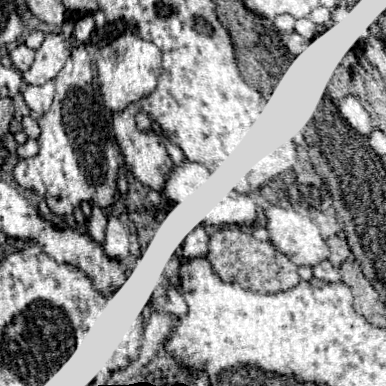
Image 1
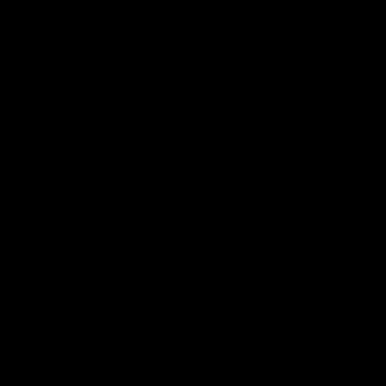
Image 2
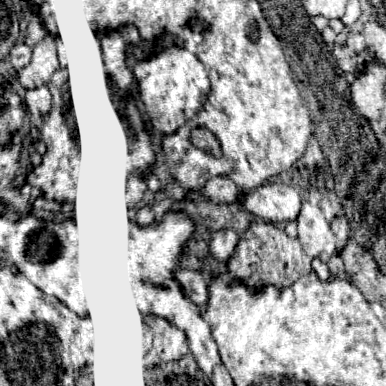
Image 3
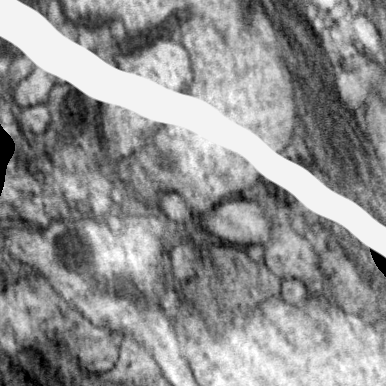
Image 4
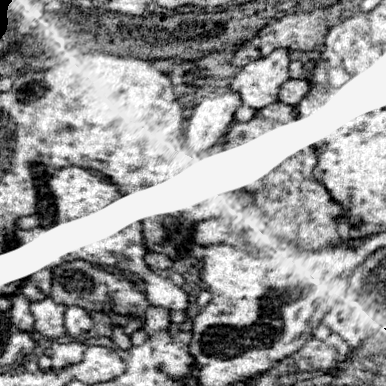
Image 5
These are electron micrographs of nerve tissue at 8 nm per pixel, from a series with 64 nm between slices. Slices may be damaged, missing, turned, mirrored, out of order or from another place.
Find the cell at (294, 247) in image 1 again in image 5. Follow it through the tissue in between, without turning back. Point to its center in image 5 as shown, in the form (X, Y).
(259, 82)

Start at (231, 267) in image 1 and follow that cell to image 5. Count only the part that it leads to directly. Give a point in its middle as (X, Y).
(282, 175)

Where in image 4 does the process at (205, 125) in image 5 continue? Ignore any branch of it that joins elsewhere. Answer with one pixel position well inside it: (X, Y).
(238, 222)

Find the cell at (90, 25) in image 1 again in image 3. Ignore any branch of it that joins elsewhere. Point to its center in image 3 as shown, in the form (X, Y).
(72, 153)

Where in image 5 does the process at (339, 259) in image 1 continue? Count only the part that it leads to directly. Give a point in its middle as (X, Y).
(242, 57)

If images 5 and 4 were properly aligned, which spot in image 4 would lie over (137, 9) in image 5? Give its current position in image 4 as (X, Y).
(344, 93)

